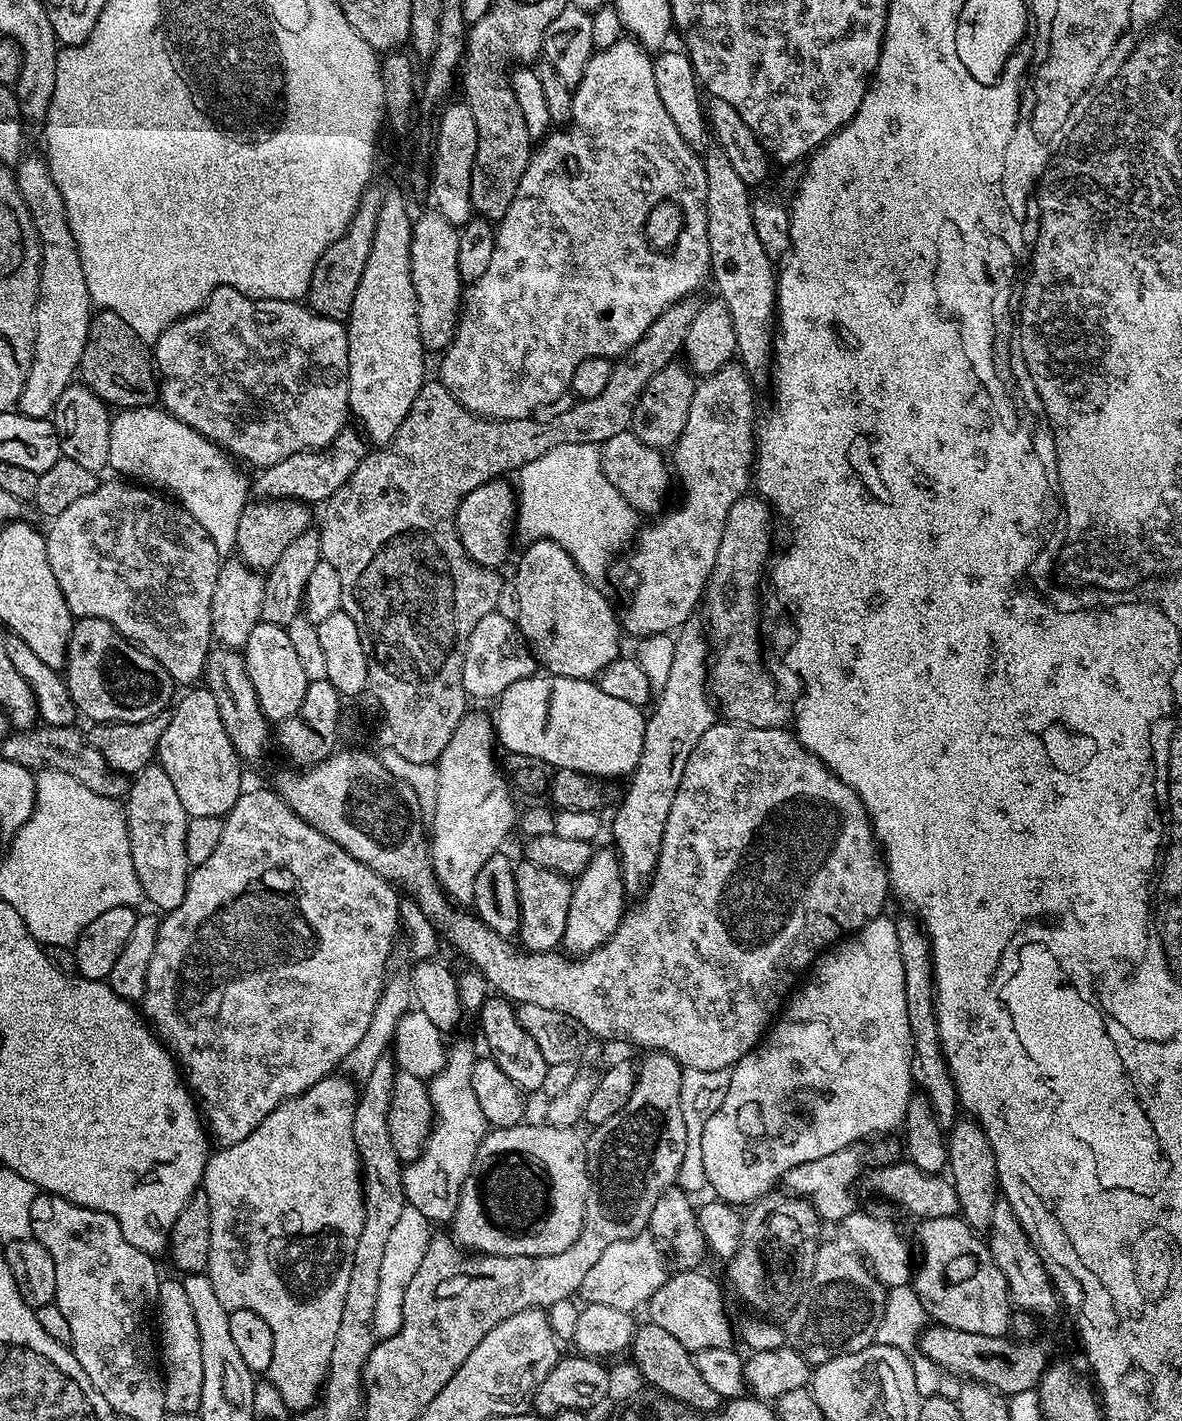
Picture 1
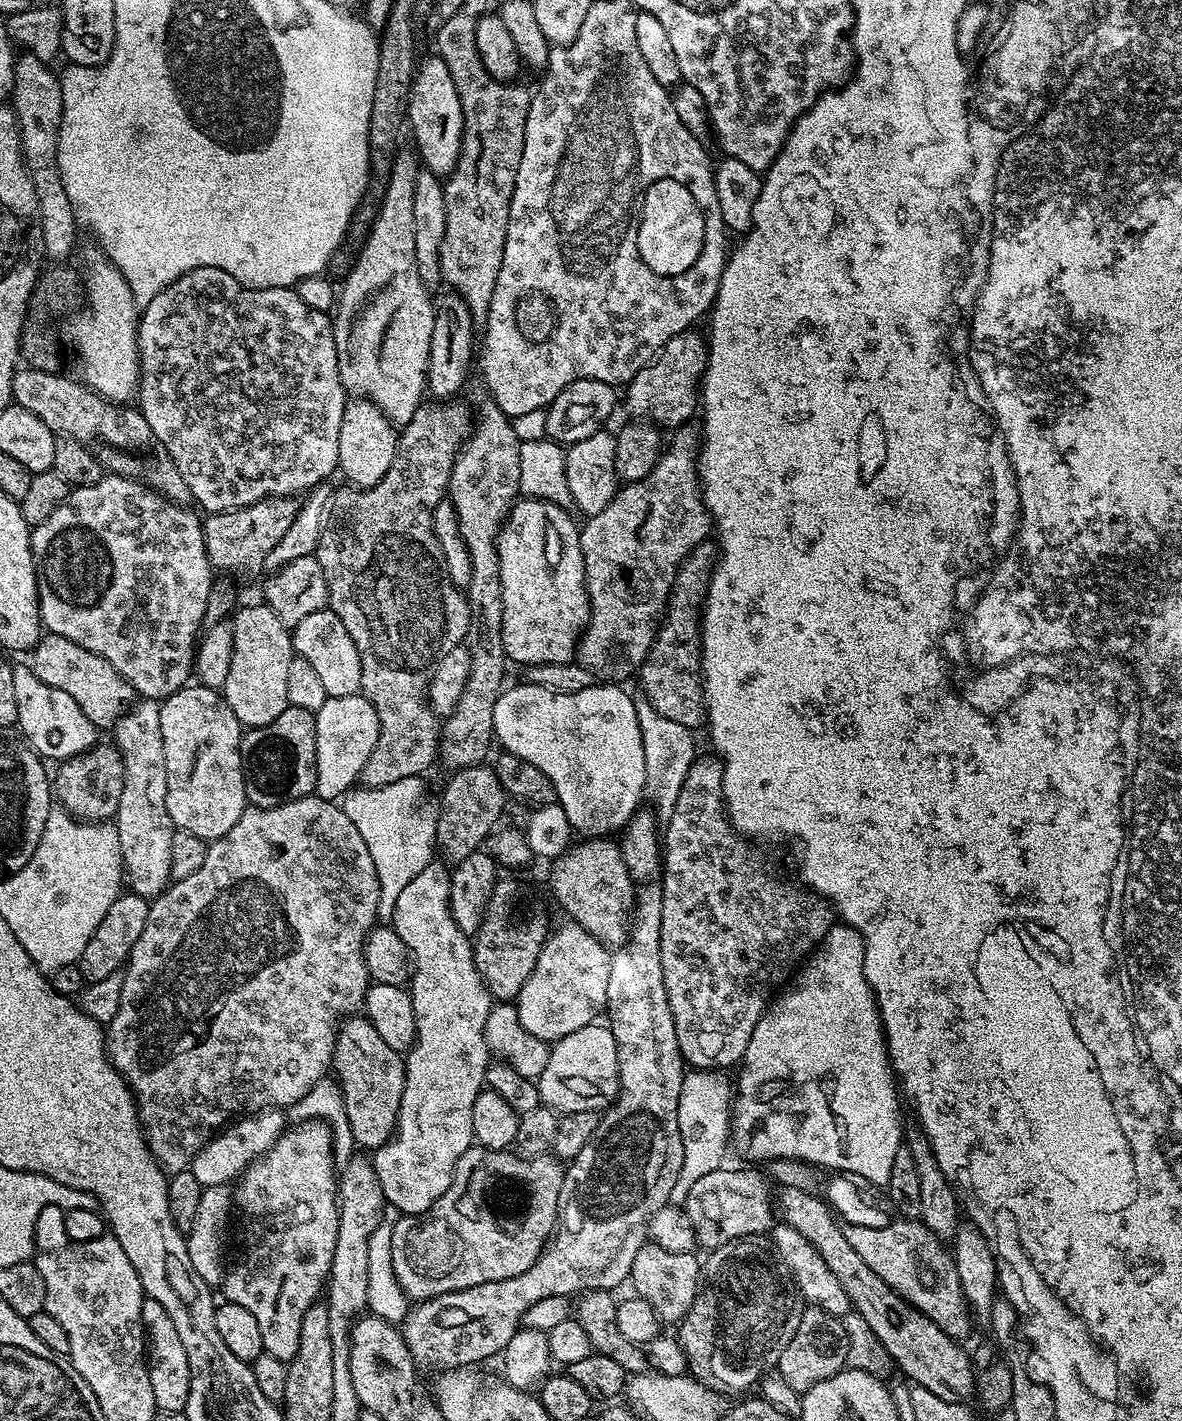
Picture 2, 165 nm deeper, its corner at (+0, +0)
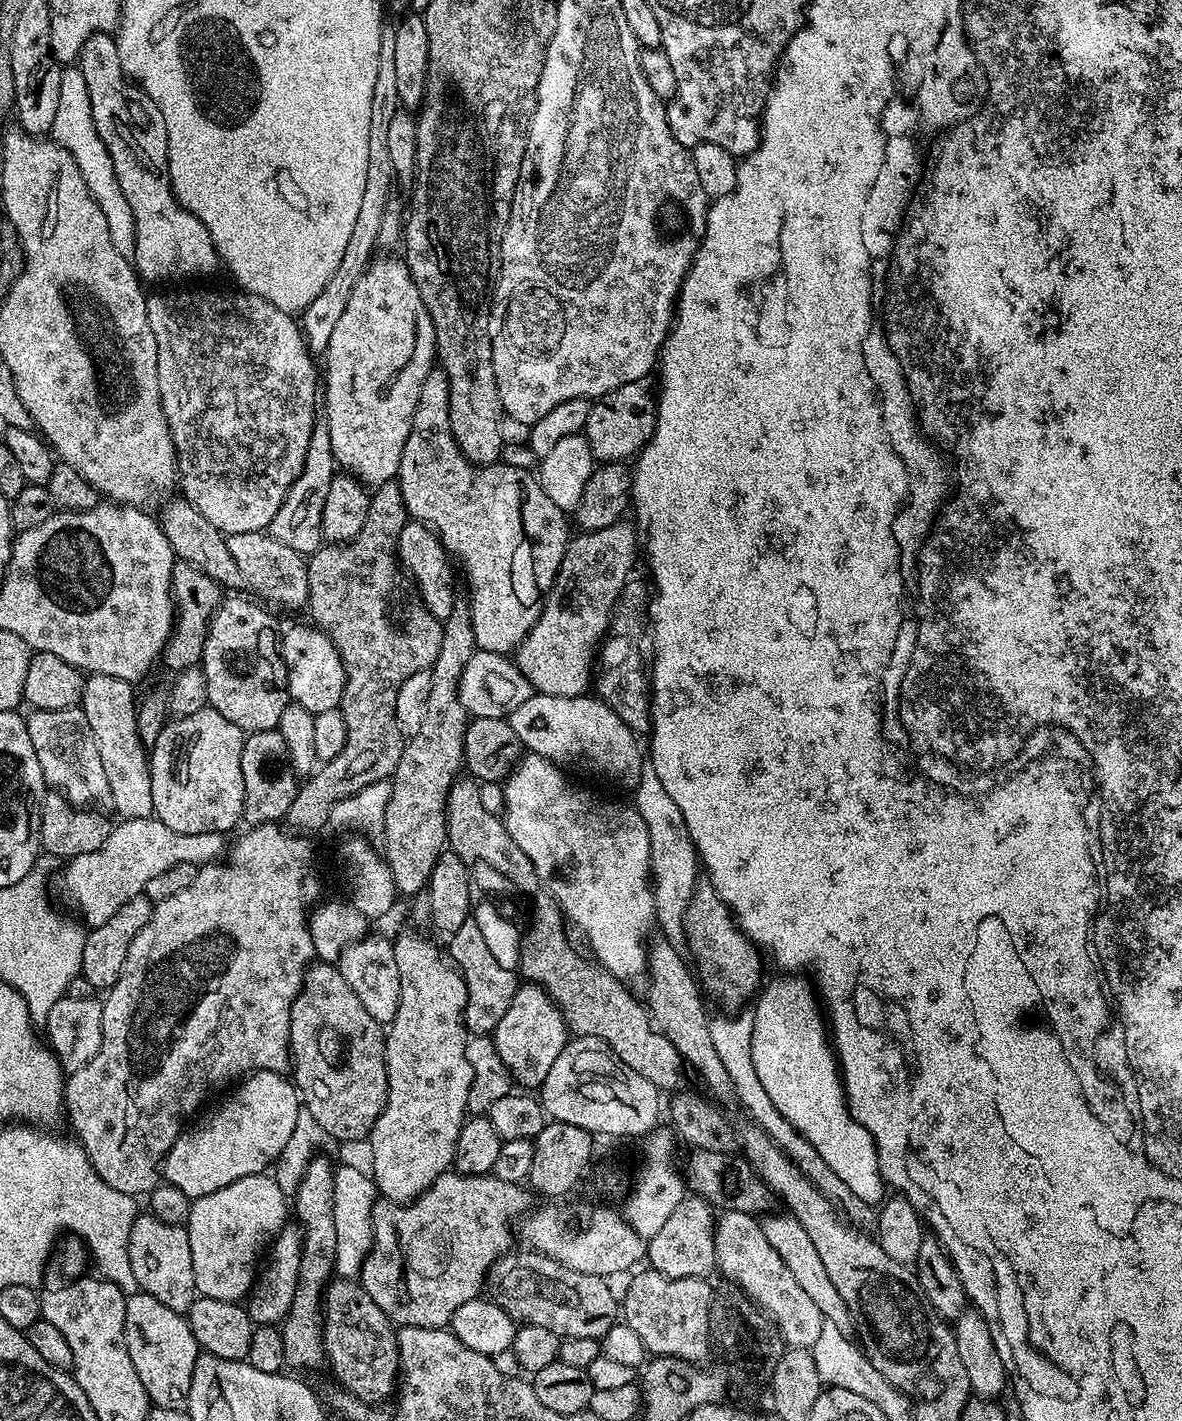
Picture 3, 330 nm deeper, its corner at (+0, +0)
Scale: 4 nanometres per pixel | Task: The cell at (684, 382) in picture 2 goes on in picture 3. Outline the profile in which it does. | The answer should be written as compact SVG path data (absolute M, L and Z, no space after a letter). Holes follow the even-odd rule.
M647 379L626 382L615 388L614 391L599 397L592 404L582 434L590 442L590 450L597 461L627 461L629 458L635 457L654 434L658 400L654 392L652 396L652 388L648 383Z

